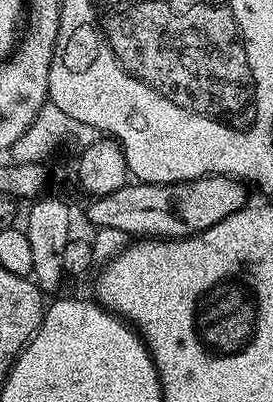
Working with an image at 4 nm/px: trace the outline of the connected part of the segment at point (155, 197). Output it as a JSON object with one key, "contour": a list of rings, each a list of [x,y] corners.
{"contour":[[[215,174],[197,178],[194,182],[173,182],[163,186],[151,182],[127,182],[116,192],[93,199],[86,216],[93,227],[116,228],[129,236],[157,236],[162,240],[189,238],[248,205],[246,190],[247,183]]]}

